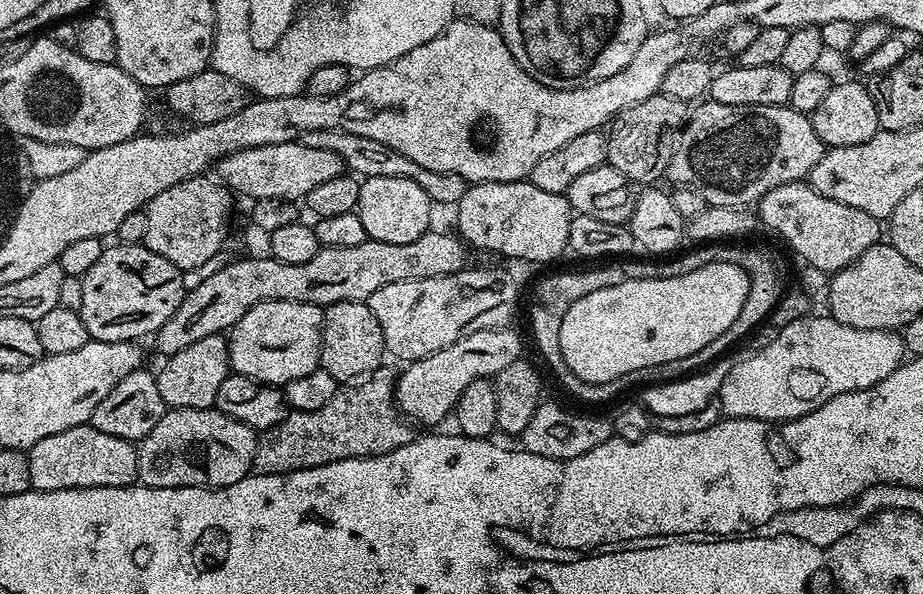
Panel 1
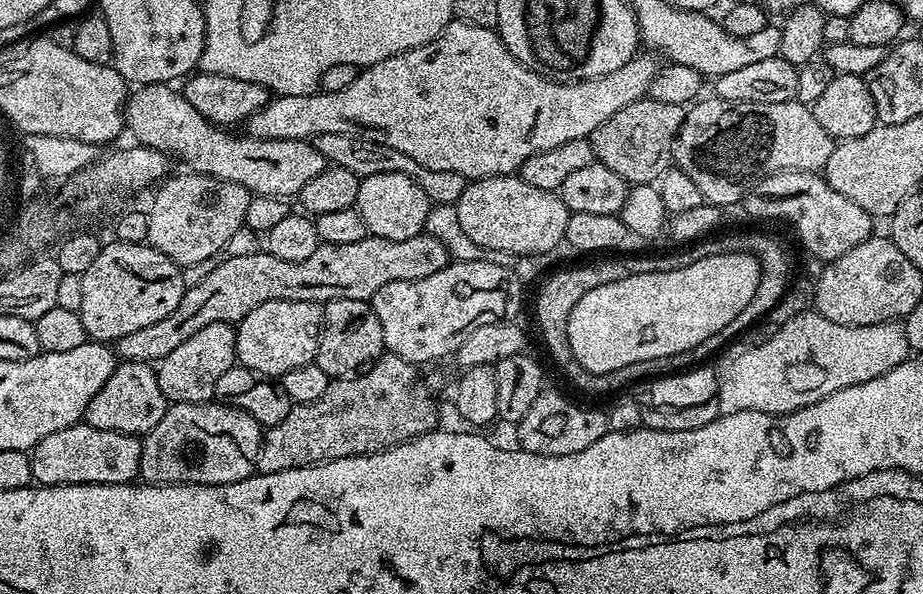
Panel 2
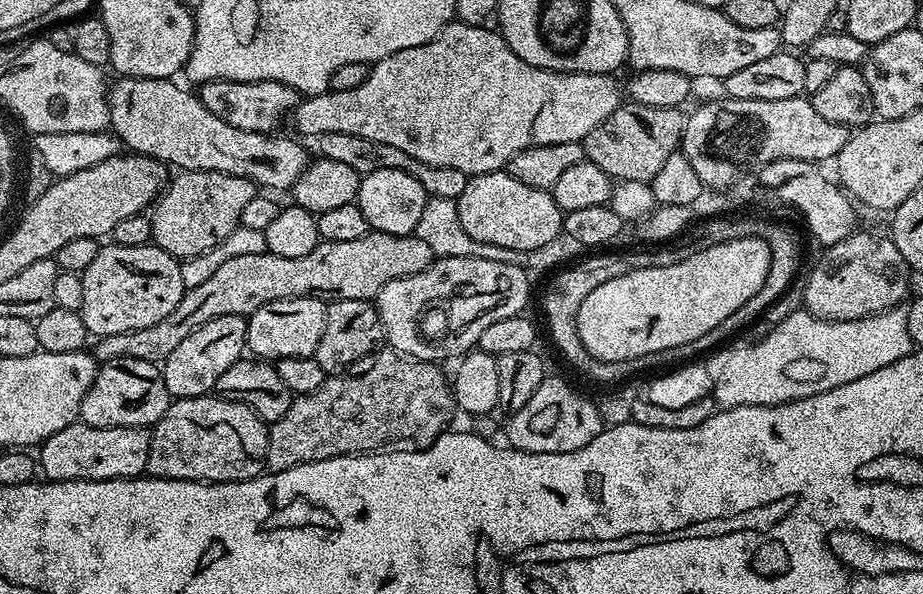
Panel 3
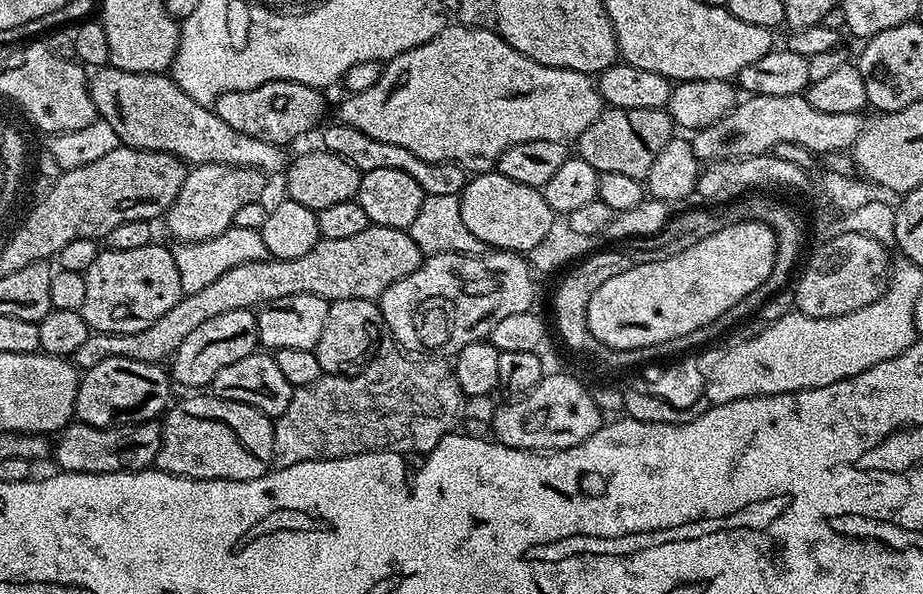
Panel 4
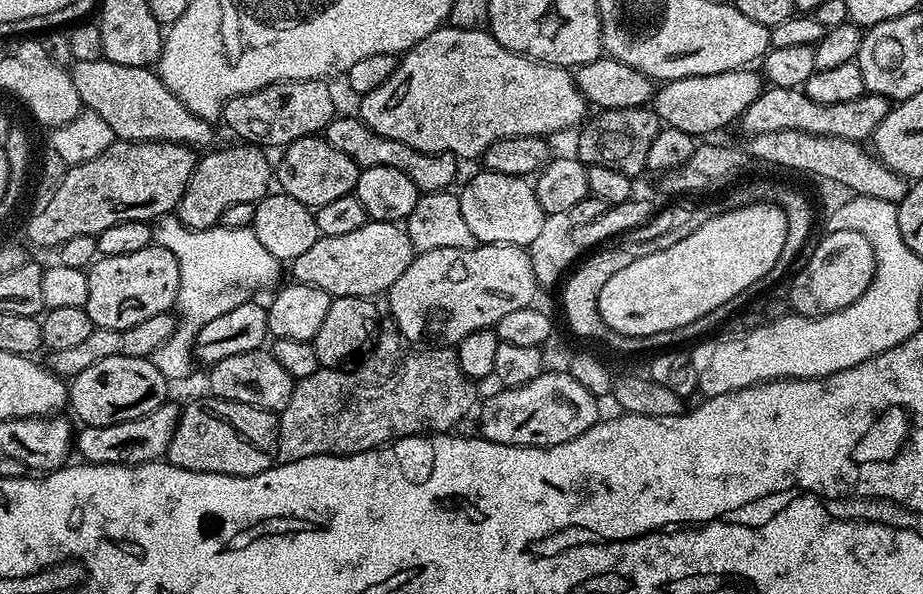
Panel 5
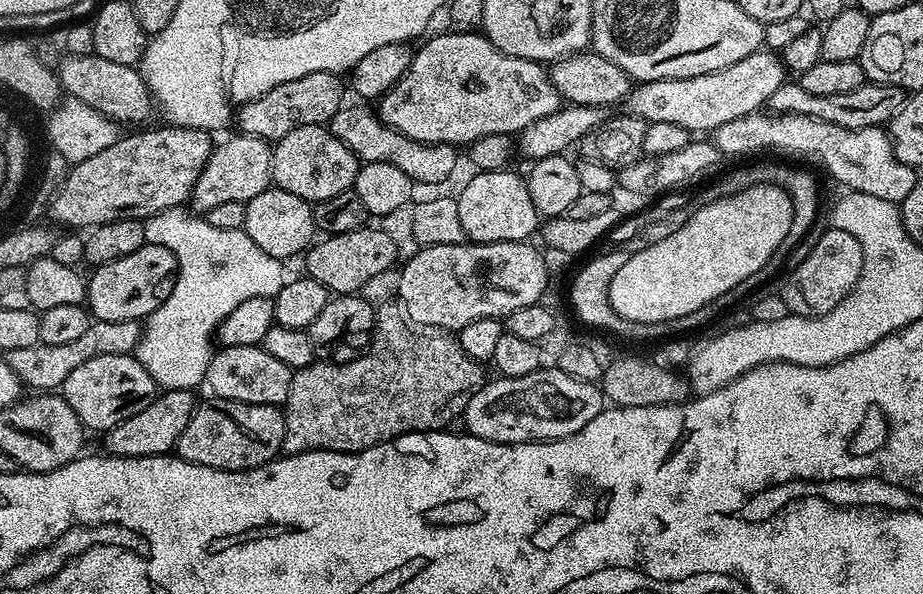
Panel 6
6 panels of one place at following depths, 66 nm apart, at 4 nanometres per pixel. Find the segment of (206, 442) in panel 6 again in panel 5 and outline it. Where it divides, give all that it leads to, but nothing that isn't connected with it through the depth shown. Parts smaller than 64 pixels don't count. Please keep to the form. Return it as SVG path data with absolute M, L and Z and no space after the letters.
M192 400L181 407L174 438L170 438L167 463L182 470L227 476L262 474L277 463L280 417L233 400Z

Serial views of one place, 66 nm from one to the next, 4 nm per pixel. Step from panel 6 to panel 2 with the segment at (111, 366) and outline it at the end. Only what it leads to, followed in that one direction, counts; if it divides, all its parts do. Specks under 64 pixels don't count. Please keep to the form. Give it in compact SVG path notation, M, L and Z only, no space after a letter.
M117 363L114 374L106 378L106 386L90 398L90 406L86 406L83 423L94 426L98 430L114 430L122 434L143 437L158 422L162 422L162 414L166 414L170 401L158 387L158 378L152 364Z

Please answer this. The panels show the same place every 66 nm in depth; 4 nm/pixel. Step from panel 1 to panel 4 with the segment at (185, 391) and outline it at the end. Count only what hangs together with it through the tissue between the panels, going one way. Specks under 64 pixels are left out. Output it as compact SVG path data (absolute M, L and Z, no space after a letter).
M251 308L226 310L226 314L214 314L214 318L206 318L206 322L202 322L195 330L190 330L186 338L182 338L178 350L172 353L171 379L177 385L180 383L182 387L188 388L184 390L207 389L218 370L238 362L238 358L246 358L246 354L257 351L260 335L256 318L257 313Z

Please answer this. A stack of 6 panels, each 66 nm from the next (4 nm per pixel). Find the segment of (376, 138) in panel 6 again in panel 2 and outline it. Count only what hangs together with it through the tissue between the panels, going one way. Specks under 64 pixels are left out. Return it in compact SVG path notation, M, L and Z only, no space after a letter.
M318 134L310 142L329 165L350 170L361 178L374 174L406 174L414 182L418 182L418 186L422 186L433 205L455 205L458 198L462 198L462 190L466 190L470 183L467 176L454 174L454 170L426 170L426 166L414 162L414 158L400 153L399 150L390 150L390 146L350 134Z

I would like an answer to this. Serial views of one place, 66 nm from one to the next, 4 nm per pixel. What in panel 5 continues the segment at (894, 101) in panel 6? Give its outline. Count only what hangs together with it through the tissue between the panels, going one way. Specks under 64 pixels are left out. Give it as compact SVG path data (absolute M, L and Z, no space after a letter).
M765 87L738 121L738 128L748 132L749 137L770 134L778 130L802 130L811 136L833 136L864 142L872 131L886 118L890 102L884 96L865 94L854 98L854 102L834 102L834 106L822 106L822 102L810 102L810 98L799 88Z

